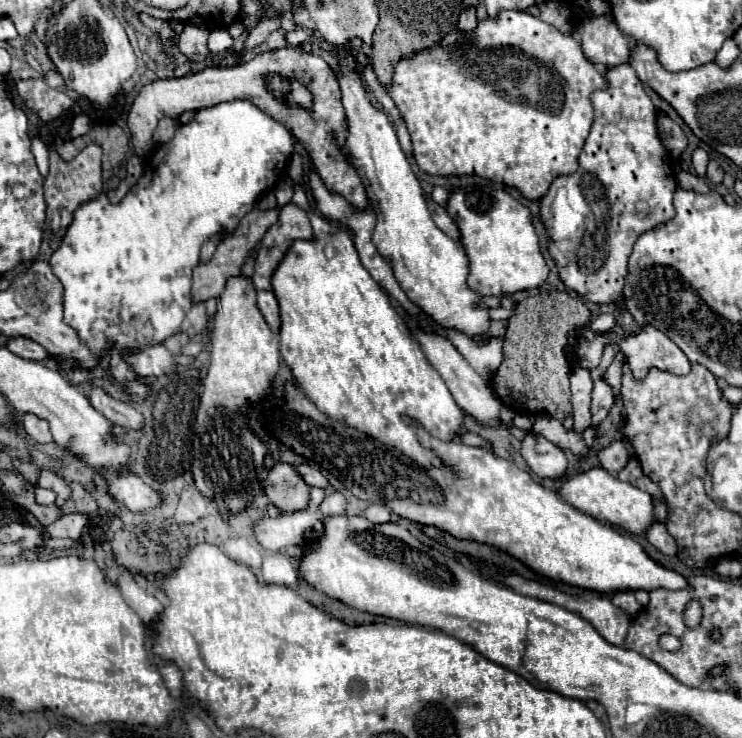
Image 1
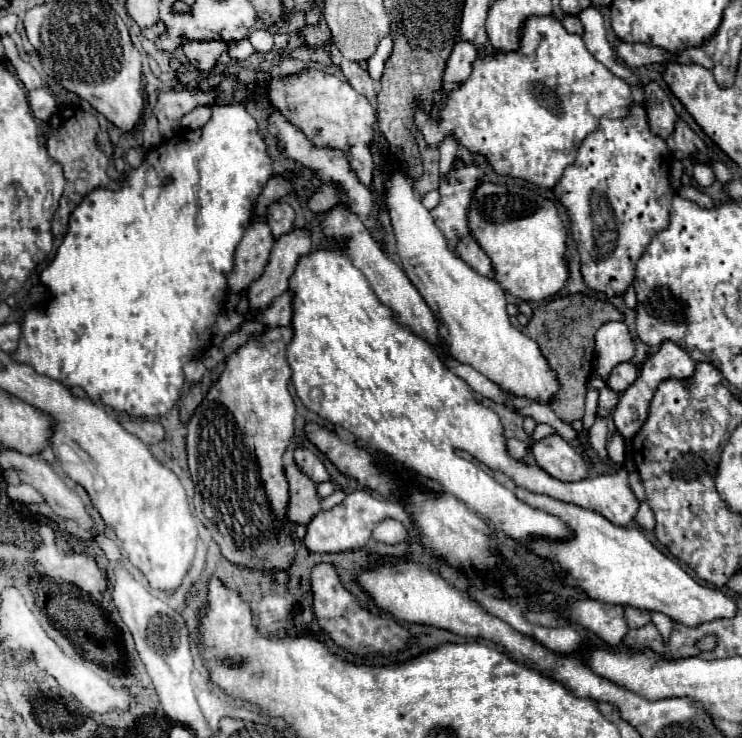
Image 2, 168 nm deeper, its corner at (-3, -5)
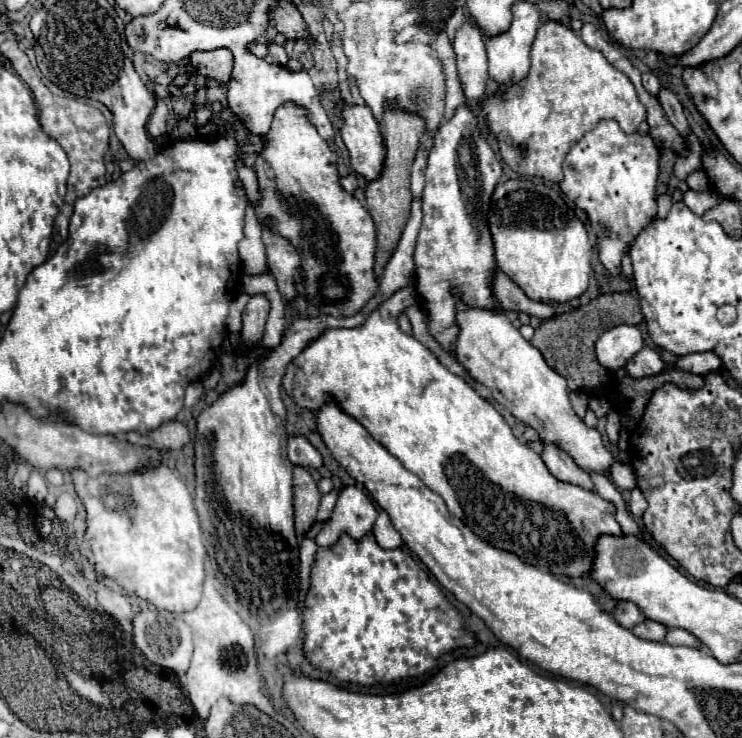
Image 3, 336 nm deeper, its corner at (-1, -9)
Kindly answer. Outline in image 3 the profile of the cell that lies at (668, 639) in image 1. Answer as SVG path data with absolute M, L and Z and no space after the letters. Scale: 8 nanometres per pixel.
M669 628L667 630L667 636L665 636L665 642L667 644L673 644L673 646L701 646L701 642L687 630L679 630L679 628Z

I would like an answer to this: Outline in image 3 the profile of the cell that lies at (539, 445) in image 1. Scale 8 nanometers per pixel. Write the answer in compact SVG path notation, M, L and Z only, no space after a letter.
M545 444L545 450L541 454L545 466L549 468L549 472L561 480L561 482L569 482L575 486L581 486L585 490L595 490L595 484L591 482L591 476L587 472L583 472L561 448L553 446L553 444Z

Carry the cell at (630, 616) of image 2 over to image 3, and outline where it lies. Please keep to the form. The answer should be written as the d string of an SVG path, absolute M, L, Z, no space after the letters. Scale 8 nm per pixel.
M645 620L643 624L637 624L633 628L635 636L639 636L641 640L657 640L657 642L663 642L665 634L667 634L667 628L655 620Z

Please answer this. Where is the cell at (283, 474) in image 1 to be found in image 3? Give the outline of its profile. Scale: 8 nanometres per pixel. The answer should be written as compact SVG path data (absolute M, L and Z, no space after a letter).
M295 466L293 470L293 490L295 490L295 530L297 534L305 534L315 522L321 494L311 474L301 466Z

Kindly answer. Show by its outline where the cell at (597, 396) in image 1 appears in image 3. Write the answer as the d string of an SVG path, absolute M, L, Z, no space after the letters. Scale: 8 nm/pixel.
M645 346L641 352L633 356L633 360L627 362L627 374L633 378L643 378L643 376L653 376L663 370L663 360L659 356L657 348Z

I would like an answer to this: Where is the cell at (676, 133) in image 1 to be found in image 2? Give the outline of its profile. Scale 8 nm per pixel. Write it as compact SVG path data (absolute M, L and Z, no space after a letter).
M655 82L647 84L647 88L645 88L645 108L647 108L649 126L653 128L653 134L667 140L675 130L677 114L673 110L667 94Z

